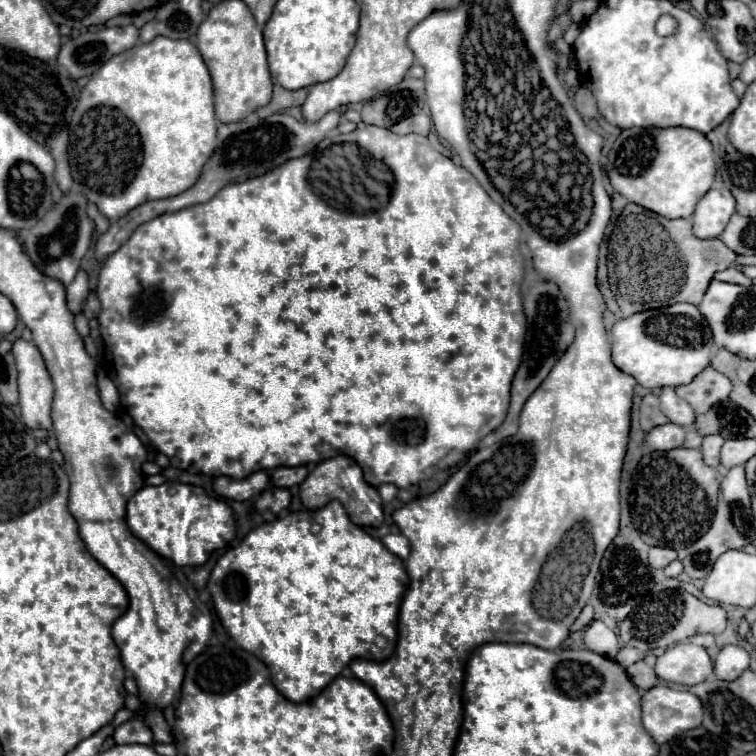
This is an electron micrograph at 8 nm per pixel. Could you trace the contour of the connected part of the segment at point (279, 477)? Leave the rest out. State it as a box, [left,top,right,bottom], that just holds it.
[270,467,308,487]

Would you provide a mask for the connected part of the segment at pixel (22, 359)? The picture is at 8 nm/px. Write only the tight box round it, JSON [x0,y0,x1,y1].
[12,339,54,431]

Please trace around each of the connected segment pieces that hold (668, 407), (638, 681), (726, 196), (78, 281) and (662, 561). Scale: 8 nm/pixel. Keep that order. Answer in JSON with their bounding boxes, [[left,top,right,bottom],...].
[[660,387,696,427],[626,661,658,691],[692,187,736,239],[66,271,88,315],[648,547,676,569]]

